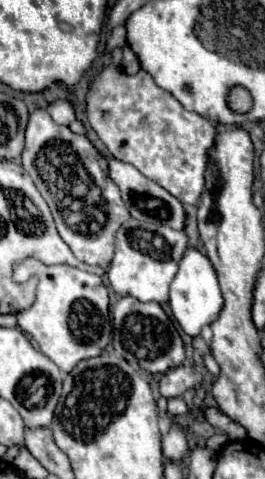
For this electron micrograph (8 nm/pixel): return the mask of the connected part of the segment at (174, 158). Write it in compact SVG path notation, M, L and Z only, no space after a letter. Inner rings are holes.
M122 50L112 52L110 64L102 68L90 84L86 94L88 124L110 156L130 162L182 204L198 204L204 188L206 152L212 146L216 132L212 122L196 112L184 110L172 94L156 86L148 72L140 70L136 76L122 72L120 52Z

